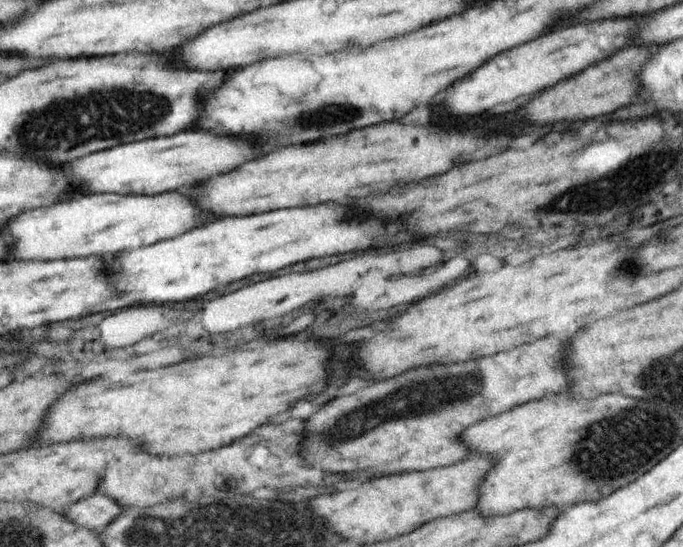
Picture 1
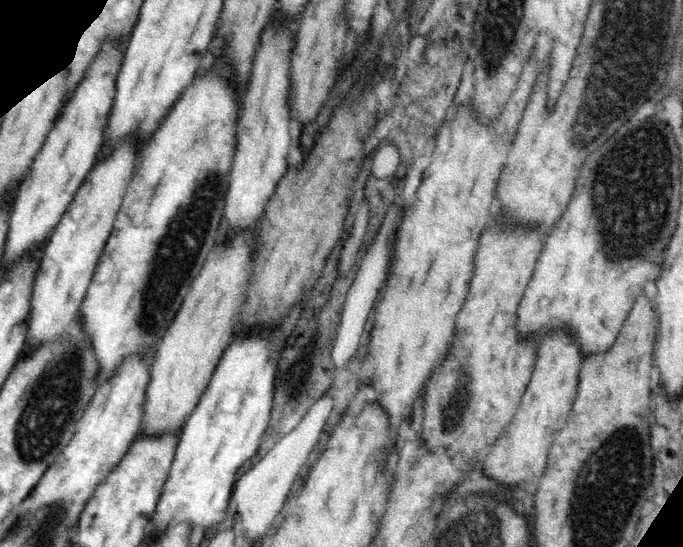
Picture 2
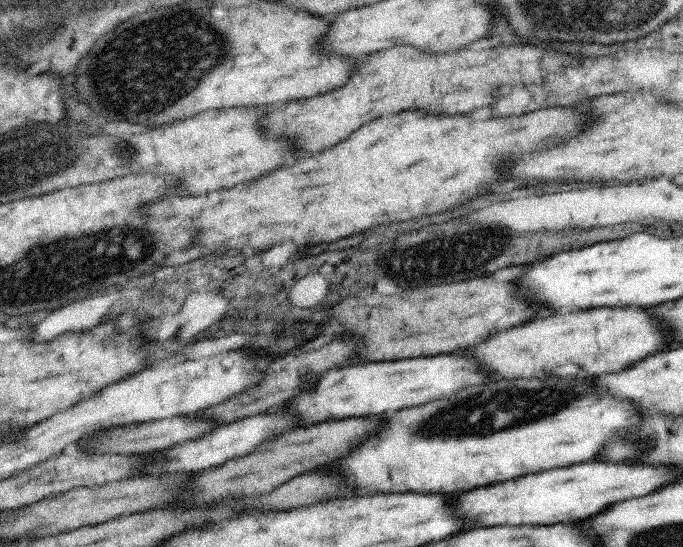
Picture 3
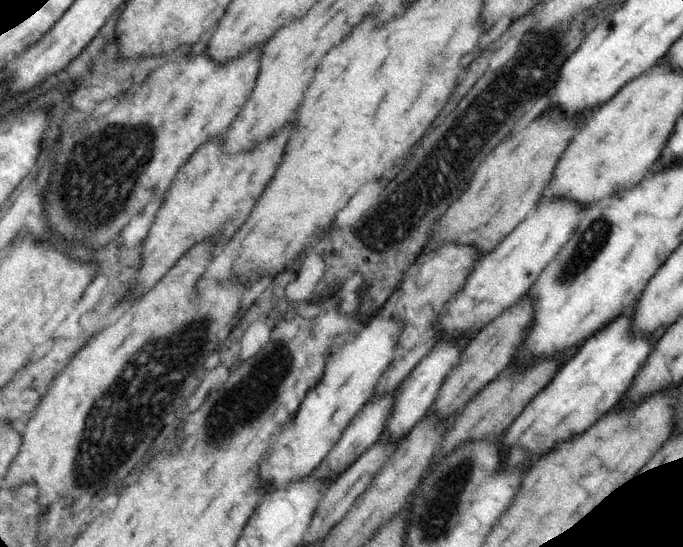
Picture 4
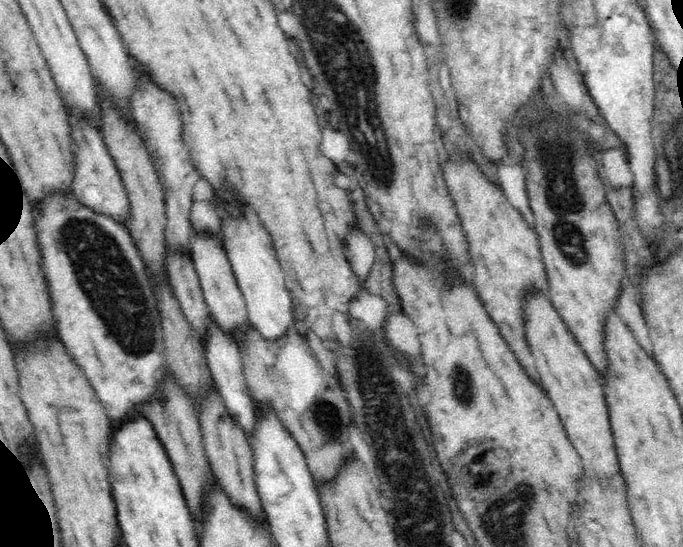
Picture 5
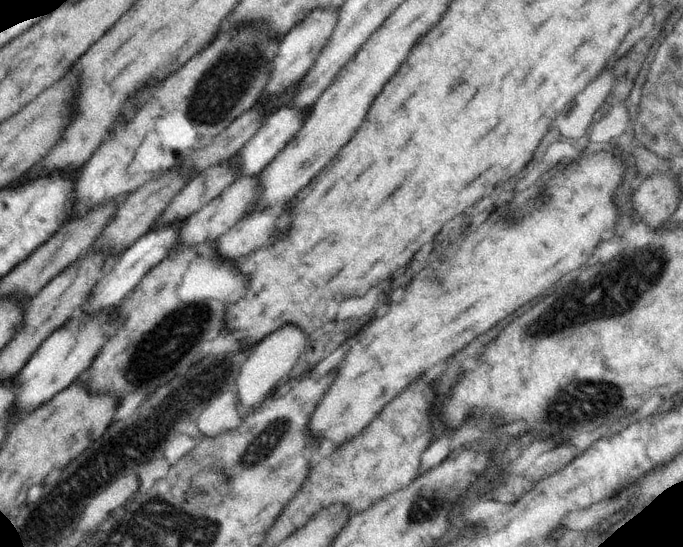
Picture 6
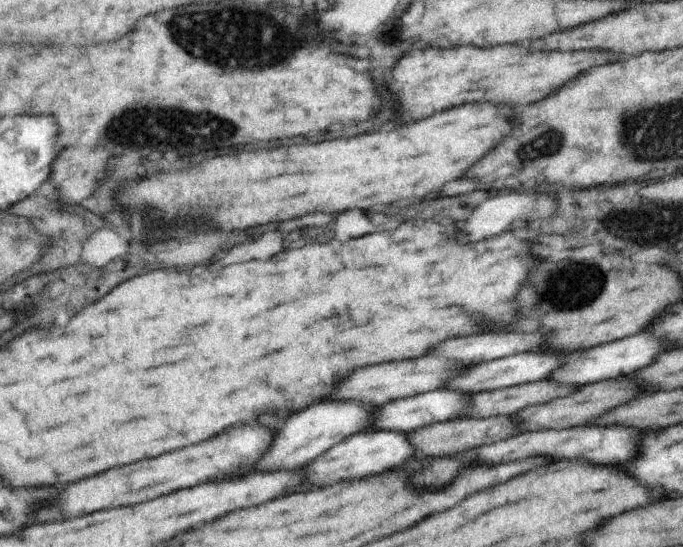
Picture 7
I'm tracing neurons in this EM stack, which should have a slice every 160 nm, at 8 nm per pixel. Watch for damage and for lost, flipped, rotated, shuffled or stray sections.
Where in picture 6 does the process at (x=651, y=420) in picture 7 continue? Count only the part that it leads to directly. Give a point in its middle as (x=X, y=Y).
(x=72, y=240)

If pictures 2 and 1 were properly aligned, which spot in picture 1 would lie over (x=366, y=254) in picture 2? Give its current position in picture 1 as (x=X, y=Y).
(x=372, y=281)

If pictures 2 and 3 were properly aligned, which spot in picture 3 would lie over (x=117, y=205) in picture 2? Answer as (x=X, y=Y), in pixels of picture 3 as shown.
(x=406, y=499)

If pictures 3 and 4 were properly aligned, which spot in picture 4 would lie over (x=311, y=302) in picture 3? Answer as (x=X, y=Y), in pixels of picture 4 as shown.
(x=334, y=315)

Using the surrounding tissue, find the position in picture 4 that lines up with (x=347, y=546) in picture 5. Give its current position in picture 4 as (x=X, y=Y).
(x=577, y=136)

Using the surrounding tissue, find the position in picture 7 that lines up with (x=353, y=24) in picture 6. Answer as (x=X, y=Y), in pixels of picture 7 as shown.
(x=210, y=486)

